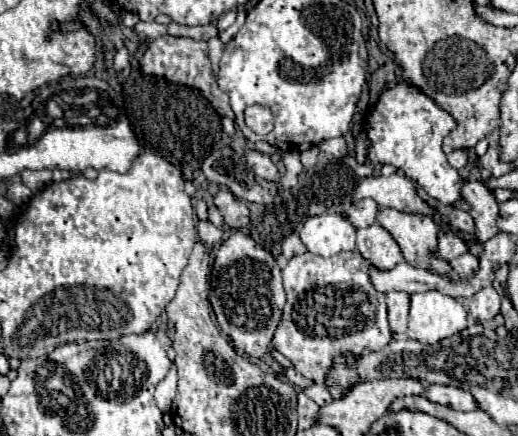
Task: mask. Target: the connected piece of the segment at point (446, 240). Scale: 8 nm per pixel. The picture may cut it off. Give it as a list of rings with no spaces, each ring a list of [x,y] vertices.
[[[439,234],[439,244],[437,244],[437,250],[433,252],[435,258],[439,260],[451,260],[451,258],[457,258],[461,254],[467,252],[467,244],[455,236],[455,234]]]

